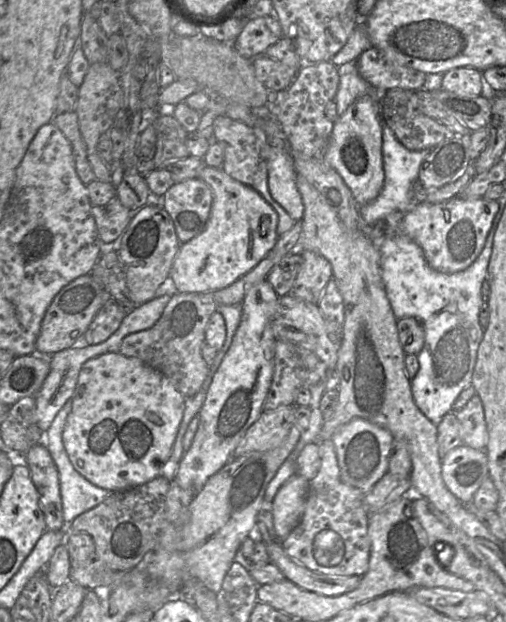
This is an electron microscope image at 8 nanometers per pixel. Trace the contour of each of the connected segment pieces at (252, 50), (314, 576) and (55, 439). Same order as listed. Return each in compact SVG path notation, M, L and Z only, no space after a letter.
M275 15L247 19L241 33L233 42L235 49L245 58L253 59L263 54L269 46L283 36Z
M280 541L265 545L270 562L287 580L305 590L326 596L338 596L356 589L361 582L361 576L330 576L309 570L289 557Z
M69 399L59 410L44 435L44 445L52 456L59 474L60 494L65 525L69 525L77 516L103 502L112 493L109 490L103 489L89 482L74 468L71 460L68 457L63 444L62 433L68 414L71 411L71 407L72 402L71 399Z

